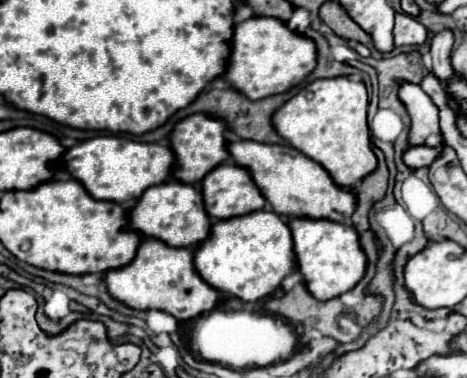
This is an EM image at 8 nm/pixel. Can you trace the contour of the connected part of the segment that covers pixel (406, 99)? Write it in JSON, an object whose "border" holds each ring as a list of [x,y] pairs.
{"border":[[[403,83],[399,89],[399,99],[405,103],[411,115],[411,131],[409,131],[411,145],[421,145],[427,135],[439,133],[437,107],[431,103],[429,95],[419,85]]]}

